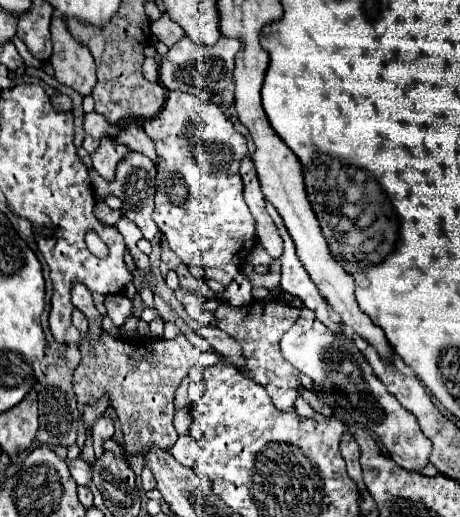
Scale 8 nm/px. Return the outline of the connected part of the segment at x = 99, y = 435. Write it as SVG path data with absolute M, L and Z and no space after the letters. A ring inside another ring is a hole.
M100 416L98 422L94 424L94 430L92 430L92 438L94 438L94 452L96 452L96 458L100 458L104 454L104 442L110 440L114 434L114 424L108 416Z

